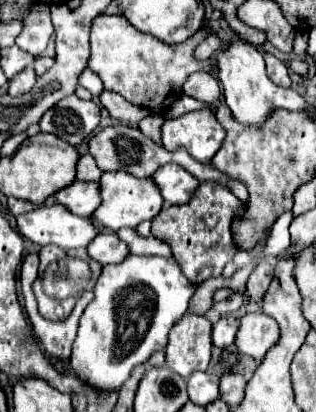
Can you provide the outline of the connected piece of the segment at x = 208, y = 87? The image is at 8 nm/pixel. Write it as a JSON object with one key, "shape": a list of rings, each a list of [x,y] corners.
{"shape":[[[210,72],[190,74],[188,80],[182,86],[182,92],[192,96],[192,98],[196,98],[196,100],[208,102],[208,104],[214,104],[218,100],[218,96],[220,96],[218,80]]]}

